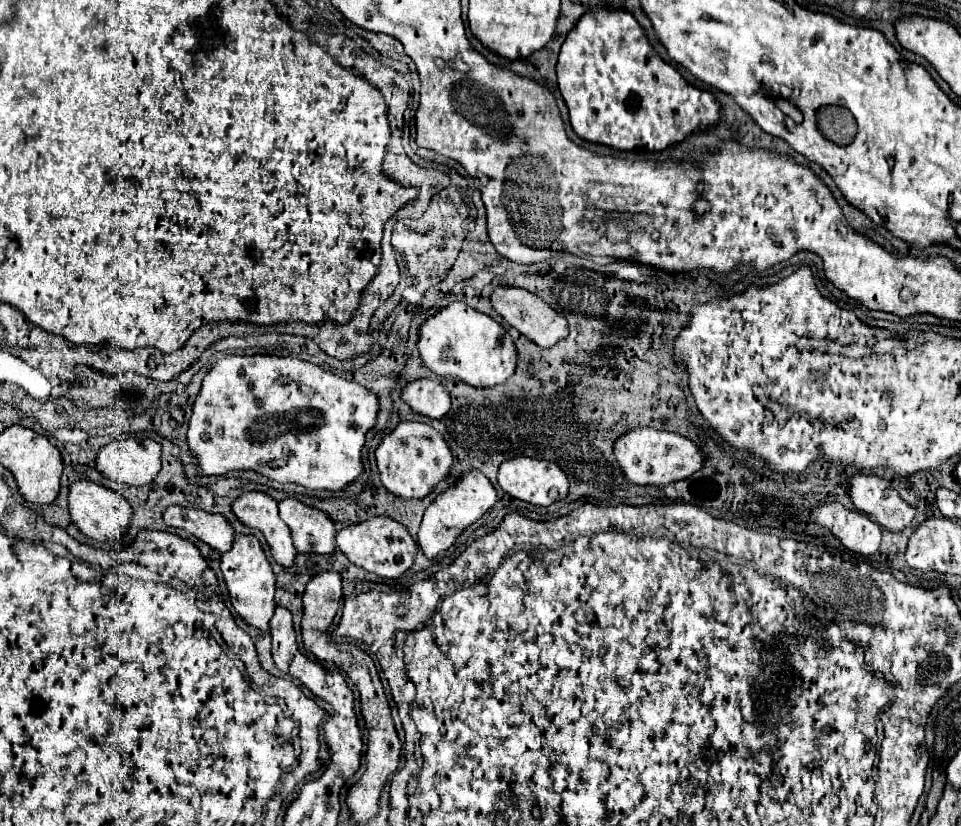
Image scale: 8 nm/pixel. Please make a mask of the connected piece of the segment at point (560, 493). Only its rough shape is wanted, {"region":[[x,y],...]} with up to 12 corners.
{"region":[[517,456],[497,482],[535,506],[565,498],[569,480],[557,464]]}

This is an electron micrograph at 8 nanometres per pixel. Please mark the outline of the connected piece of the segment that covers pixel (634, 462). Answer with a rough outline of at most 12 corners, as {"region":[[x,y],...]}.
{"region":[[633,428],[613,444],[623,476],[667,486],[705,454],[687,438]]}

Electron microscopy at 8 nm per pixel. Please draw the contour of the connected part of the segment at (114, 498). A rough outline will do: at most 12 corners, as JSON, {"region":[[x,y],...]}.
{"region":[[91,480],[69,486],[75,526],[117,542],[133,510],[115,490]]}

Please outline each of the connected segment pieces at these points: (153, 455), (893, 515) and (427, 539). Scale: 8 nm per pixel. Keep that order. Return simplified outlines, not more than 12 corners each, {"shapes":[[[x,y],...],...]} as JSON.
{"shapes":[[[115,440],[99,450],[107,478],[147,486],[161,470],[161,444]],[[849,478],[855,508],[889,532],[911,526],[917,510],[885,480]],[[465,472],[425,510],[425,556],[447,550],[495,502],[491,482]]]}

